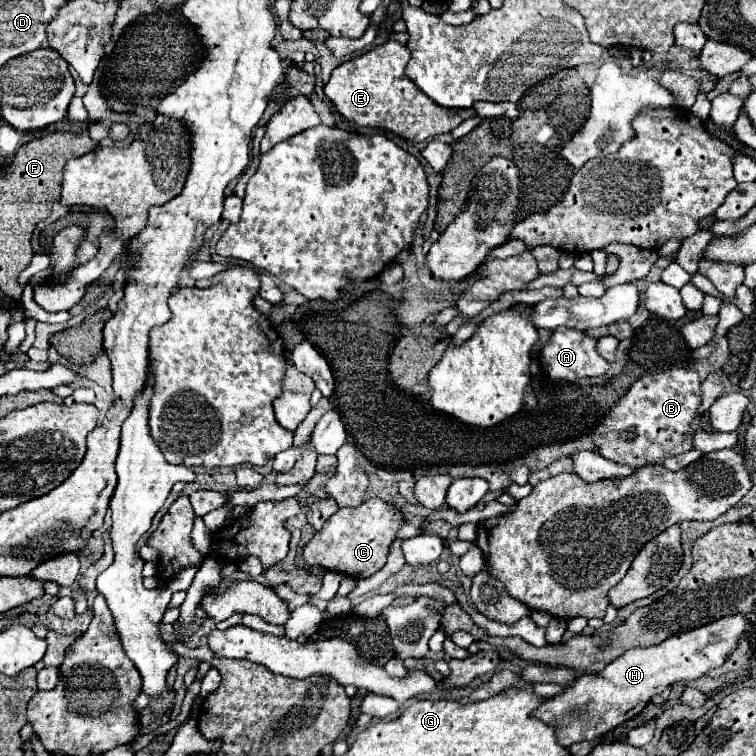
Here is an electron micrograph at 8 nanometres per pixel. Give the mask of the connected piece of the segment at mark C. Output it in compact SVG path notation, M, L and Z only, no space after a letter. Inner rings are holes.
M368 499L360 507L342 507L304 547L302 559L306 561L306 565L318 565L330 571L346 573L354 579L370 577L386 565L390 545L404 523L404 515L394 505L382 499Z

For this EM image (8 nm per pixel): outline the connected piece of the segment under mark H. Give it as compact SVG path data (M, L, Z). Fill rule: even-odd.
M740 613L712 621L698 629L680 633L662 641L662 645L646 649L630 649L616 661L606 665L598 673L580 675L562 693L542 701L532 713L544 723L556 729L558 743L568 747L580 741L594 741L596 737L608 733L610 729L622 725L624 721L636 717L648 701L662 693L676 681L698 679L714 667L720 667L724 659L736 649L740 635L748 629L748 619Z

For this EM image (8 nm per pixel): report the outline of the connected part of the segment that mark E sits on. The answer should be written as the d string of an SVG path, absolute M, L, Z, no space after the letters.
M386 41L370 49L368 53L354 57L332 71L330 81L324 85L326 97L334 107L352 123L360 127L386 129L398 137L410 141L426 141L440 133L450 133L476 111L470 109L448 109L436 105L428 95L424 95L404 73L410 59L410 49L396 41Z

